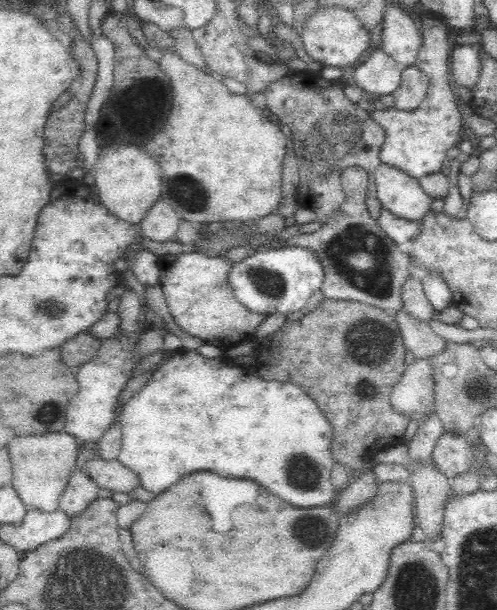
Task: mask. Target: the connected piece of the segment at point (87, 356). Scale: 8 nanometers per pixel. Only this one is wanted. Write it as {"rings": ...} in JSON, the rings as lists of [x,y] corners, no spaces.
{"rings":[[[86,331],[71,338],[59,349],[61,349],[62,362],[72,369],[76,369],[87,361],[92,361],[102,347],[102,341]]]}

